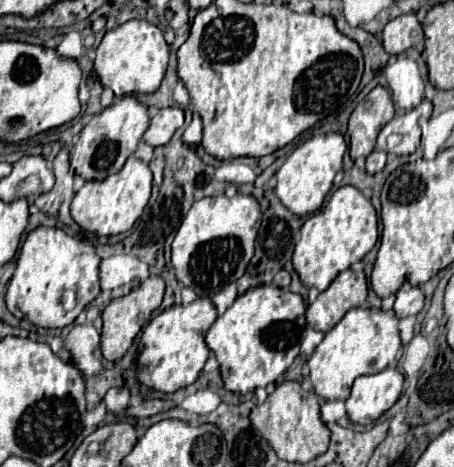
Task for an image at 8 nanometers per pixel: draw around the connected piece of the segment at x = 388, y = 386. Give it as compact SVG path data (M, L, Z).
M396 366L370 376L358 376L352 384L350 398L346 400L348 418L354 424L372 424L400 398L404 376Z

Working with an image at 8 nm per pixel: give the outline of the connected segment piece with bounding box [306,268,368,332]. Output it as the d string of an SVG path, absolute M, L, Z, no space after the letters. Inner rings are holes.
M348 268L340 272L332 284L306 308L306 322L314 330L328 332L342 320L348 310L362 306L366 296L368 286L364 272Z

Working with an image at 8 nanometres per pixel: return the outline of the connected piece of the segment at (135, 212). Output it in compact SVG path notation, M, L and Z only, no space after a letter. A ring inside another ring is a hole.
M130 156L120 172L116 172L104 180L90 180L76 192L72 206L70 206L72 218L84 230L90 230L96 234L112 236L112 234L126 232L140 218L144 206L150 200L150 190L152 190L152 172L150 172L148 164Z

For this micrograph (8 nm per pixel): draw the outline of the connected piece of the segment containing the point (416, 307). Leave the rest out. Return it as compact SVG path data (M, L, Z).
M404 282L396 292L396 302L394 302L396 316L398 318L416 316L422 308L424 308L424 292L420 290L420 286L412 286L410 282Z

